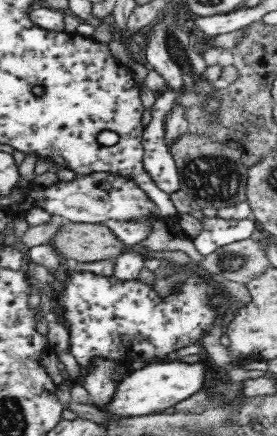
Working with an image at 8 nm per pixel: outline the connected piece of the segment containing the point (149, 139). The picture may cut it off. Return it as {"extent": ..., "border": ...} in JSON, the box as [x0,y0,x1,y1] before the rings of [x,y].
{"extent":[142,89,180,195],"border":[[[169,89],[162,90],[150,109],[152,120],[142,133],[144,146],[143,167],[153,180],[153,185],[171,195],[180,190],[177,164],[165,143],[165,120],[171,111],[173,99],[178,95]]]}

